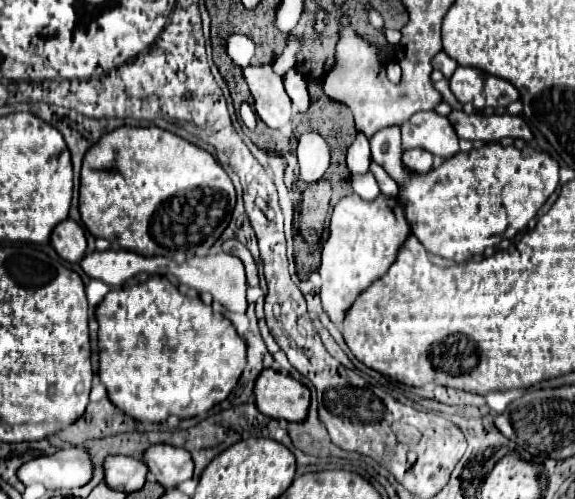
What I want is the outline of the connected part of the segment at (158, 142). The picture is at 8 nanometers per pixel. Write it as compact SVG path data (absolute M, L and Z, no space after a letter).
M117 127L103 135L83 157L79 211L81 221L93 237L103 237L115 247L141 253L145 257L175 257L183 253L187 259L207 255L211 245L221 237L231 221L235 207L235 189L223 167L205 149L159 127Z

